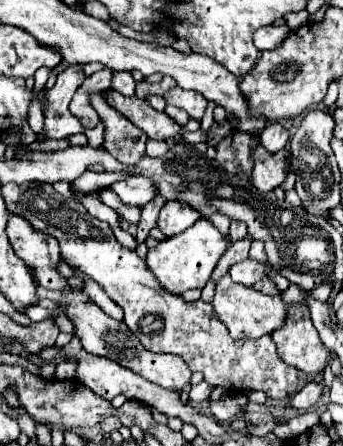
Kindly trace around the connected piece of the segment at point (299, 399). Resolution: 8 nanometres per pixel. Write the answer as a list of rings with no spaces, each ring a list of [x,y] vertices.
[[[308,382],[302,390],[298,390],[288,402],[286,406],[296,408],[296,410],[308,410],[312,404],[316,404],[322,396],[322,386],[316,382]]]

